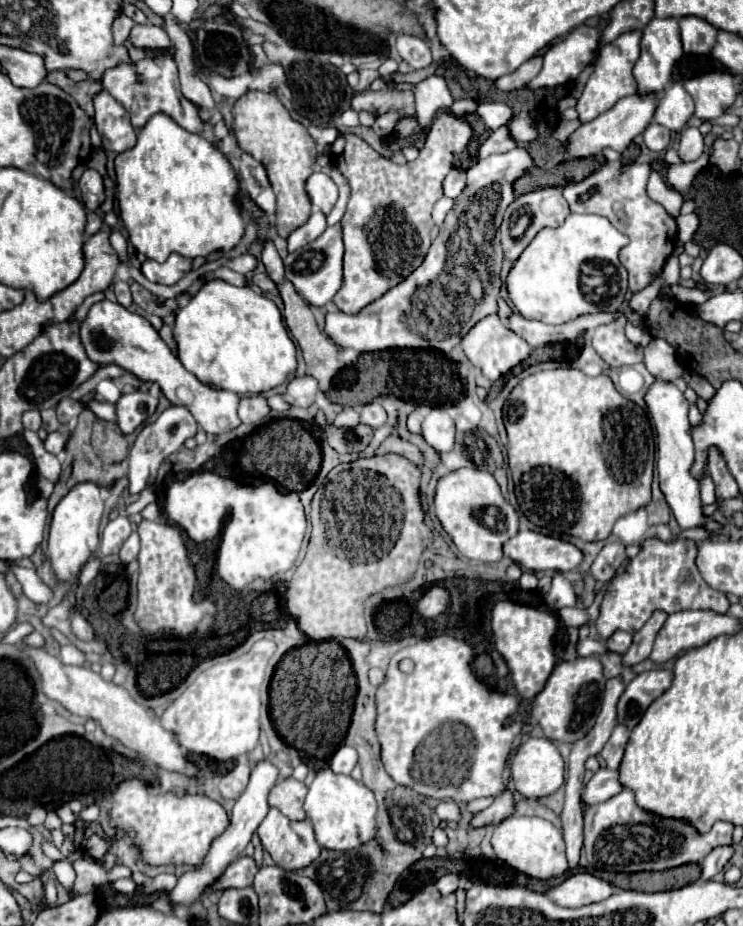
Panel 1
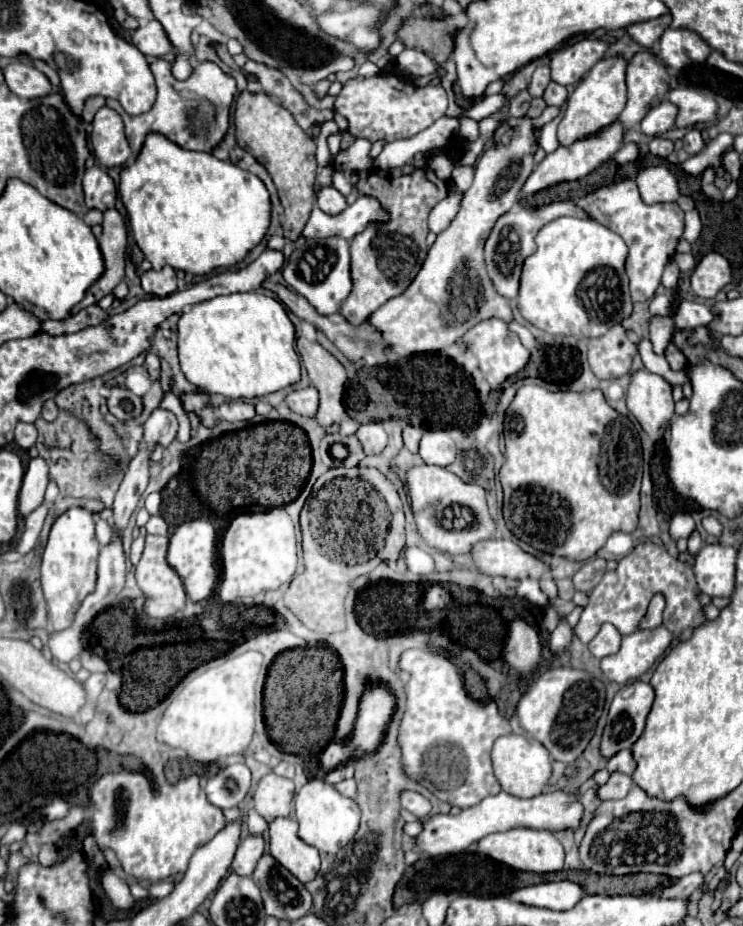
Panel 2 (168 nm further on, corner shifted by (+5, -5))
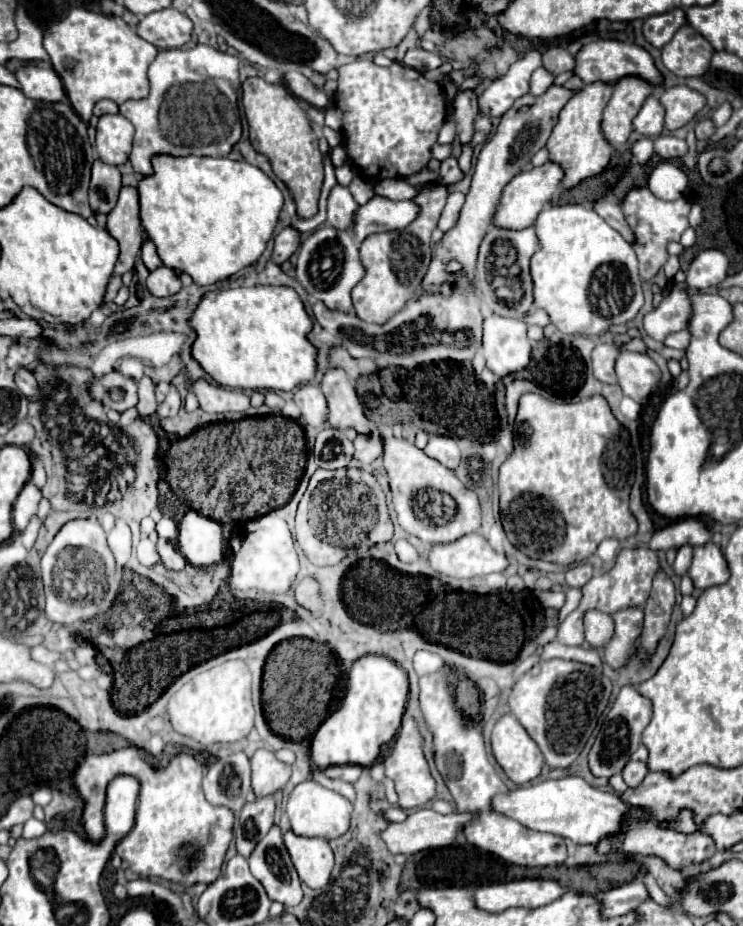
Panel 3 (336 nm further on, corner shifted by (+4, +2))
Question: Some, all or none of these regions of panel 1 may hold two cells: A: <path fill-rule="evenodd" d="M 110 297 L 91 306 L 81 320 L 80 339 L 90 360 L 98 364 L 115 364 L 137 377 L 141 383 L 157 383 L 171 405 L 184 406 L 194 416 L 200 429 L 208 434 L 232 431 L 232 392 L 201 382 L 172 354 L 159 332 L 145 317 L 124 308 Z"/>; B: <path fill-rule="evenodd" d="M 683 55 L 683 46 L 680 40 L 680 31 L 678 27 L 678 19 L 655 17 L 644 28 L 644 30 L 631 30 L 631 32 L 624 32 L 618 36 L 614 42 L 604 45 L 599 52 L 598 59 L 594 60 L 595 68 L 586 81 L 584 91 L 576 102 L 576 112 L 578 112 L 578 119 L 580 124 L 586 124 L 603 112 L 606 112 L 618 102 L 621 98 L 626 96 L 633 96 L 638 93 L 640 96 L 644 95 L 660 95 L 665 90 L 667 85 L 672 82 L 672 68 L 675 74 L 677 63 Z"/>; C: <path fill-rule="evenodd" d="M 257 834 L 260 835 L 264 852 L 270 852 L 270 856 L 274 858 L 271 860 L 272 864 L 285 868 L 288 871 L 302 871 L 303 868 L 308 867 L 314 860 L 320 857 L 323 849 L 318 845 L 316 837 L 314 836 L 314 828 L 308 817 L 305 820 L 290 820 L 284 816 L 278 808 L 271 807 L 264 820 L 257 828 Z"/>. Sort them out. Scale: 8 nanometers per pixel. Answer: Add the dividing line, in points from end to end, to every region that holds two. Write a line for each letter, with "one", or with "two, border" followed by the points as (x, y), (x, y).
A: one
B: two, border (641, 31), (639, 55), (632, 68), (637, 92)
C: one

